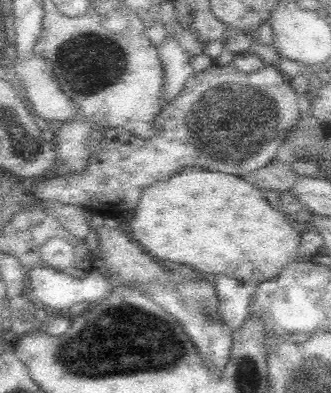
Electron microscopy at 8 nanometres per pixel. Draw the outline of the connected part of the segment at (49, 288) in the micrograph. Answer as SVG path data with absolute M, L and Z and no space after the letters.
M35 266L33 270L27 272L27 282L29 282L29 294L31 298L41 306L49 306L55 310L61 308L71 308L77 302L101 302L111 294L111 284L107 282L107 276L103 272L97 272L99 268L95 266L85 278L73 278L69 274L63 274L63 270L57 268L49 268L49 266Z

